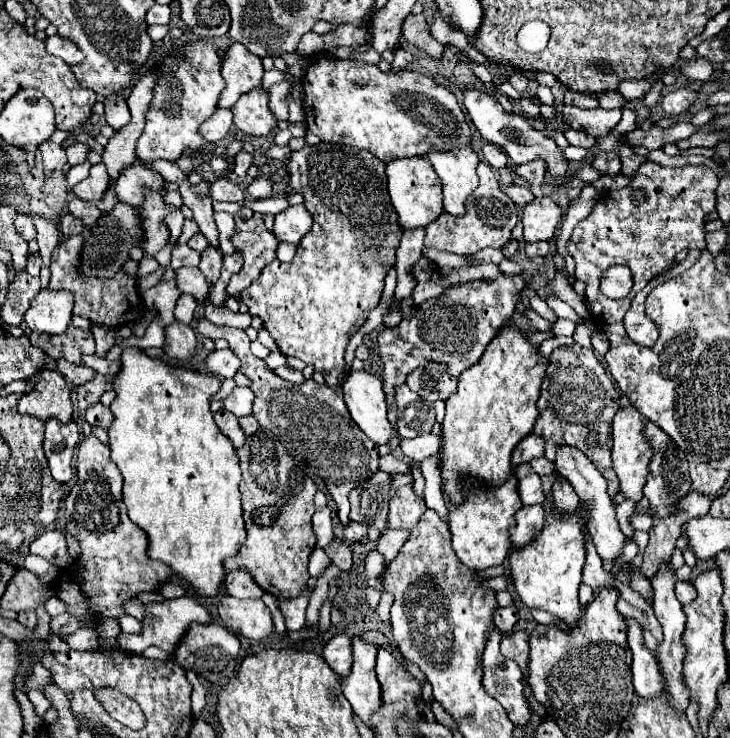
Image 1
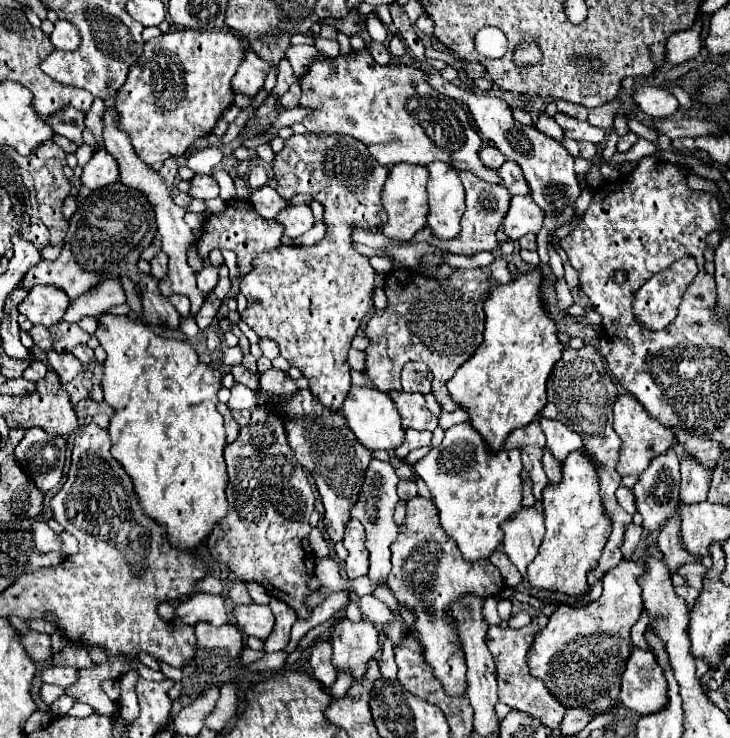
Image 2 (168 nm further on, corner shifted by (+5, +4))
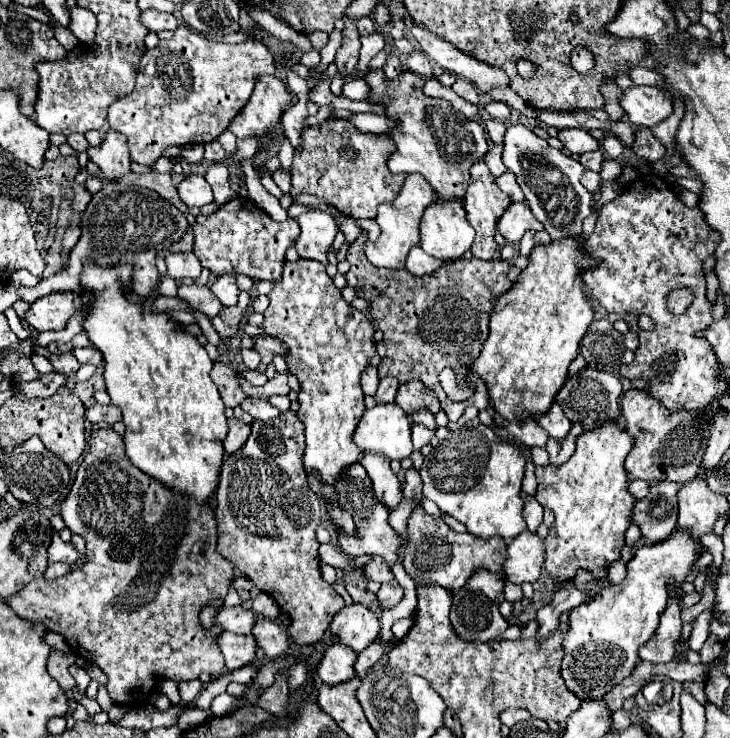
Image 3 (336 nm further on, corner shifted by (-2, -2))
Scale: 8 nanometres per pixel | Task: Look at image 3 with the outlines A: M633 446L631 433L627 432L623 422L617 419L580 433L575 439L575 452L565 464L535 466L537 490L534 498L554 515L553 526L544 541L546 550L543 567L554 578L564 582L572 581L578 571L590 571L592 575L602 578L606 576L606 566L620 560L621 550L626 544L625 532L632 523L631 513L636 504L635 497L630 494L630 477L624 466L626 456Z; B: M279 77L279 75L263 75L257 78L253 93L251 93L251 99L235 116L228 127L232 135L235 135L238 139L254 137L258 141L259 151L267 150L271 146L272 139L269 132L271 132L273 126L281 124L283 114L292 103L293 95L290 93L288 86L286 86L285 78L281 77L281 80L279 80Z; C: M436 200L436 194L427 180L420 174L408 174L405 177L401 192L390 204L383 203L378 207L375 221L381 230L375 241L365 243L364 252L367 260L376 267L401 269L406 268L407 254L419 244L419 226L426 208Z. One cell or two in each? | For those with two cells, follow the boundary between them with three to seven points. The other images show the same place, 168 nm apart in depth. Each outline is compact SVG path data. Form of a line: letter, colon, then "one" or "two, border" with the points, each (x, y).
A: one
B: one
C: one

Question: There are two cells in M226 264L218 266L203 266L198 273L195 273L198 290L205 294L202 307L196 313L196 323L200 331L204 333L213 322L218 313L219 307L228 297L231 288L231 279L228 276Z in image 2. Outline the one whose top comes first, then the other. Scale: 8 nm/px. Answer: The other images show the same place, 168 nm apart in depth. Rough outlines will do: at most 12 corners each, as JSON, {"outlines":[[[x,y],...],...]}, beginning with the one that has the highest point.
{"outlines":[[[226,264],[218,266],[215,290],[205,295],[196,313],[204,333],[228,297],[231,279]],[[203,266],[195,277],[198,290],[208,295],[218,283],[218,269]]]}

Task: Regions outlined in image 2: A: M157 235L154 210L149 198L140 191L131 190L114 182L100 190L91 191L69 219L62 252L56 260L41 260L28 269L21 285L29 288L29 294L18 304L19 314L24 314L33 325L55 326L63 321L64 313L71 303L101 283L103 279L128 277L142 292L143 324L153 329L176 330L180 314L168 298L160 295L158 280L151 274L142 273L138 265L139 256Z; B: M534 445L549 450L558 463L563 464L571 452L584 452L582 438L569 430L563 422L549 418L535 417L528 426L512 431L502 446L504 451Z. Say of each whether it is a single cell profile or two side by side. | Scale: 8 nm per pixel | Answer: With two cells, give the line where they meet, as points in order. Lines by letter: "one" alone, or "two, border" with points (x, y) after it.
A: two, border (29, 289), (36, 284), (56, 285), (71, 302)
B: two, border (539, 418), (540, 428), (545, 439), (544, 447)

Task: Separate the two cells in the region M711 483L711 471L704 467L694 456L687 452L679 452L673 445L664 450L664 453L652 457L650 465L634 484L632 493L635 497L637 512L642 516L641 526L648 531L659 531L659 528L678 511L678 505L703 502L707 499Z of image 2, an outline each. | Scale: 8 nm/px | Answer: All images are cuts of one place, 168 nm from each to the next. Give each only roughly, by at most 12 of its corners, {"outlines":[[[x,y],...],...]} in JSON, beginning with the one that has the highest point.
{"outlines":[[[680,452],[652,457],[634,484],[641,526],[659,528],[678,511]],[[680,452],[679,505],[703,502],[711,471]]]}

